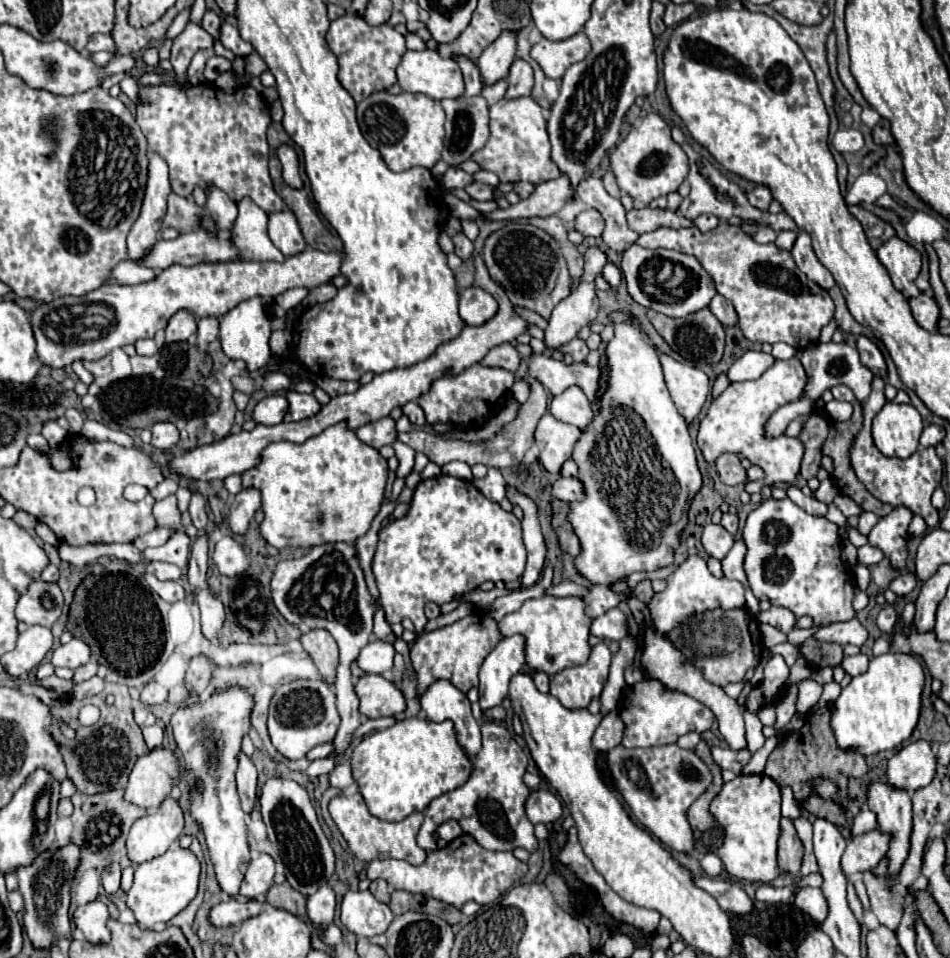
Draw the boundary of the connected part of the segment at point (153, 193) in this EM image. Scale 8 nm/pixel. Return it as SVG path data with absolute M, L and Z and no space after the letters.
M148 151L148 183L146 195L142 201L140 217L134 221L128 233L128 257L136 261L136 257L144 257L144 249L158 241L158 233L162 227L162 219L166 213L166 197L170 195L170 181L168 181L168 165L166 161Z

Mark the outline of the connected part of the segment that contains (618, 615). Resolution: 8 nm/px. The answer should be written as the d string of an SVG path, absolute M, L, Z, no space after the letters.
M614 607L606 611L602 617L592 621L590 635L606 639L606 641L620 641L628 635L628 619L622 613L622 609Z

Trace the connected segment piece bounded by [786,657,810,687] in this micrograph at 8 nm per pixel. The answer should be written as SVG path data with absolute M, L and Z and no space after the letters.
M798 657L798 661L790 667L790 677L786 681L786 686L796 685L804 677L810 677L810 669L808 669L808 665L804 665L804 657Z

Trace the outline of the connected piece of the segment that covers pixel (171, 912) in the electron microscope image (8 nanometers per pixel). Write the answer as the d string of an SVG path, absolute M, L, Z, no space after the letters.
M173 844L160 857L154 857L146 863L136 865L132 889L126 893L126 905L134 911L140 927L152 927L158 921L168 923L174 915L178 915L194 897L198 889L200 861L190 849Z

